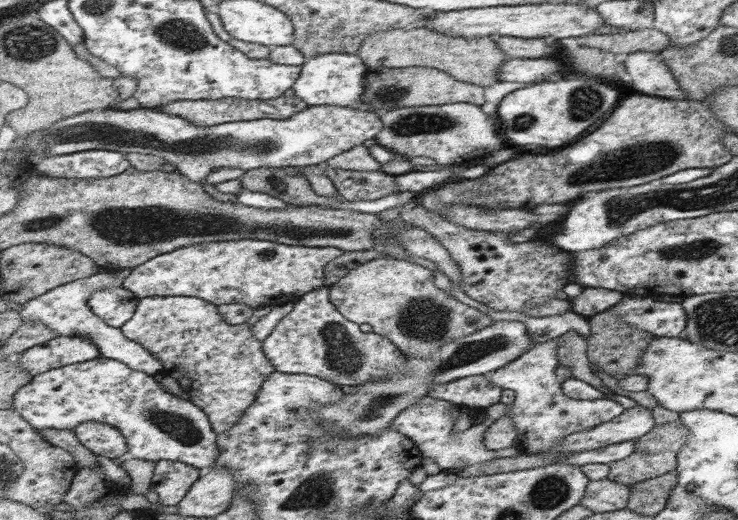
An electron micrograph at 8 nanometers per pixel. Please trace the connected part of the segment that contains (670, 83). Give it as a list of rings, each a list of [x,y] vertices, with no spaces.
[[[631,52],[623,57],[623,65],[631,79],[627,86],[632,86],[638,93],[667,99],[691,100],[690,96],[684,96],[684,92],[679,89],[658,52]]]

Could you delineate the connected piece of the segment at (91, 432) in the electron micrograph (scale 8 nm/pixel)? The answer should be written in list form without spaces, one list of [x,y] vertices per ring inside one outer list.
[[[102,421],[84,422],[77,429],[78,438],[97,455],[115,461],[129,457],[129,442],[118,427]]]

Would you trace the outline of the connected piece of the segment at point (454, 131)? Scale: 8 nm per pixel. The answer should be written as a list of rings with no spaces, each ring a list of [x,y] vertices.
[[[456,102],[443,106],[398,108],[380,114],[384,128],[377,134],[378,145],[388,147],[410,160],[415,156],[434,158],[438,164],[470,164],[502,148],[502,140],[494,130],[494,120],[474,103]]]

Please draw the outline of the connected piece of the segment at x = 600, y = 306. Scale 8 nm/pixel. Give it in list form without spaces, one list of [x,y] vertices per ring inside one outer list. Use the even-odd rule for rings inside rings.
[[[584,288],[578,296],[569,297],[572,312],[590,318],[593,315],[608,310],[624,297],[621,292],[607,288]]]

